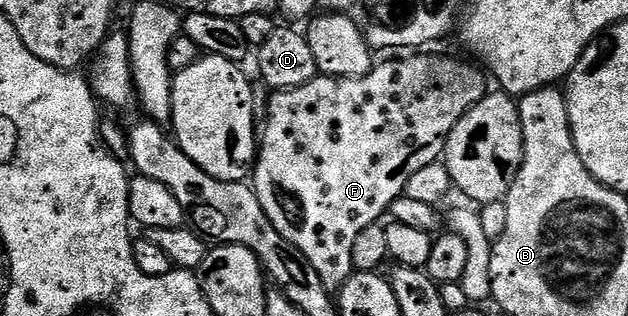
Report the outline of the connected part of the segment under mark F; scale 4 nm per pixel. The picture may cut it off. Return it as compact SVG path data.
M412 52L407 56L393 57L396 58L393 62L384 62L381 66L380 63L373 65L369 74L363 74L357 78L317 76L314 80L310 80L298 88L278 90L271 95L273 97L272 111L268 114L268 123L265 126L263 123L262 133L258 138L258 157L254 163L254 178L256 174L254 189L270 224L274 224L276 231L287 242L294 244L294 248L298 248L302 252L302 256L306 256L306 260L310 260L310 264L314 264L314 272L318 272L318 276L322 276L324 286L330 292L339 291L345 280L354 273L352 268L354 240L357 238L358 232L362 232L362 228L370 228L370 224L380 222L383 214L385 217L391 211L392 205L402 197L410 176L414 176L414 172L418 172L418 168L426 168L426 164L437 161L443 155L444 145L447 144L450 132L458 124L458 120L462 120L465 112L474 108L474 104L481 102L485 94L489 93L489 79L483 69L475 70L470 63L459 62L456 58L447 58L444 54L428 53L432 52Z

